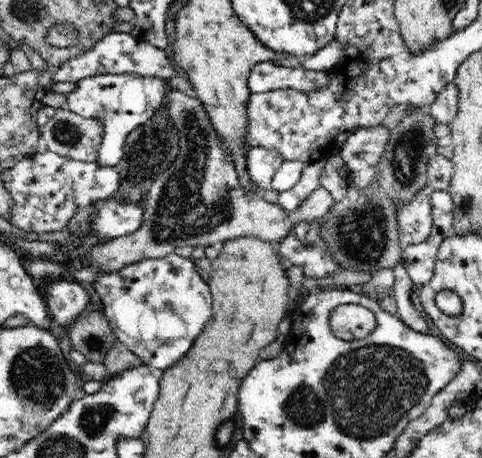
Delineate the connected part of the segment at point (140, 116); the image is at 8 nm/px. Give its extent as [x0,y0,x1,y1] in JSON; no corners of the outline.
[66,74,168,166]

